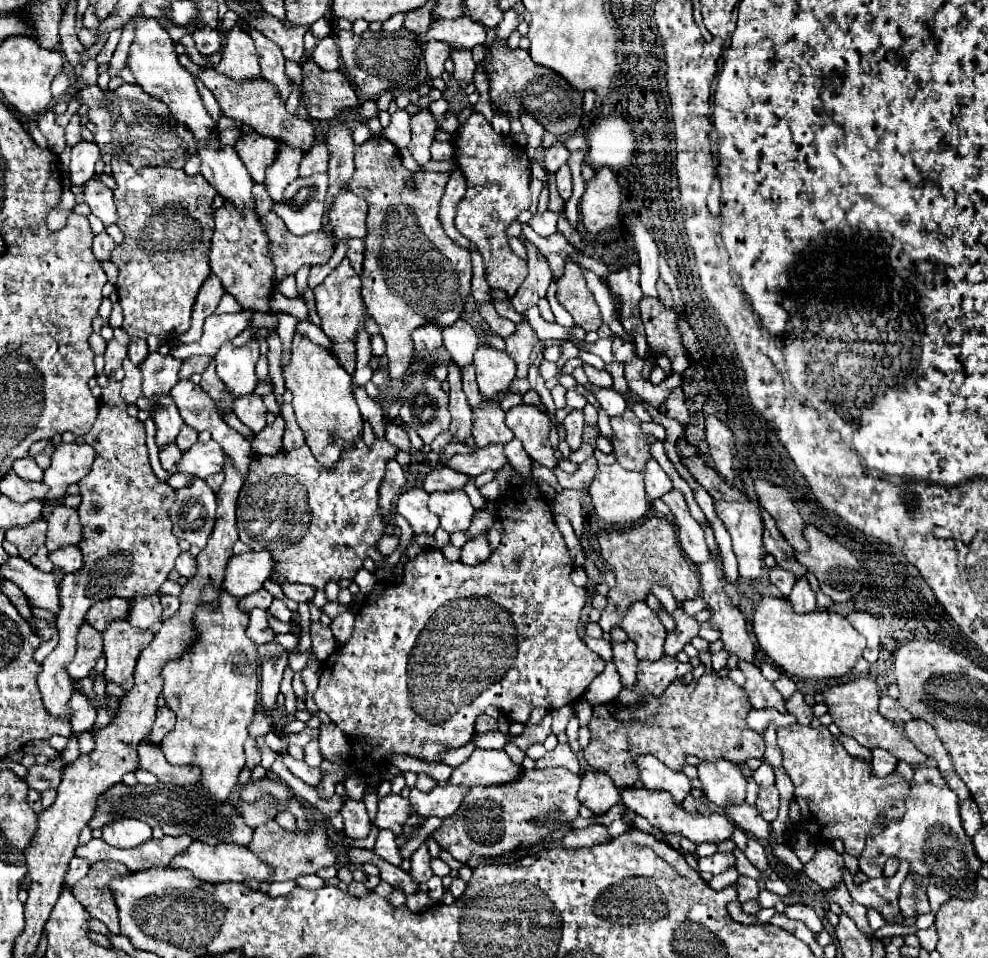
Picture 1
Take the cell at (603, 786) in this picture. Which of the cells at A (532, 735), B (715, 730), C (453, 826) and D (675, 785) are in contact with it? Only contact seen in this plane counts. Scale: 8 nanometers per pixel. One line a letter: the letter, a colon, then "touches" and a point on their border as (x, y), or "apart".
A: apart
B: touches (609, 776)
C: touches (578, 790)
D: apart

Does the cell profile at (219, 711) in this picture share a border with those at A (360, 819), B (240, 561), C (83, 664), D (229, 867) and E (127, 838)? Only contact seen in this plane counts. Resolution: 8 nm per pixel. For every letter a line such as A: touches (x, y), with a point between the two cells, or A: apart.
A: apart
B: touches (229, 593)
C: apart
D: apart
E: apart

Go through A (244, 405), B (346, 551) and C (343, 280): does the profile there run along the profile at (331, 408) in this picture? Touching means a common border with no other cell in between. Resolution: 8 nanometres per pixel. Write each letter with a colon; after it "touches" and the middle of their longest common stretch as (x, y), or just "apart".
A: apart
B: touches (339, 455)
C: touches (340, 364)

